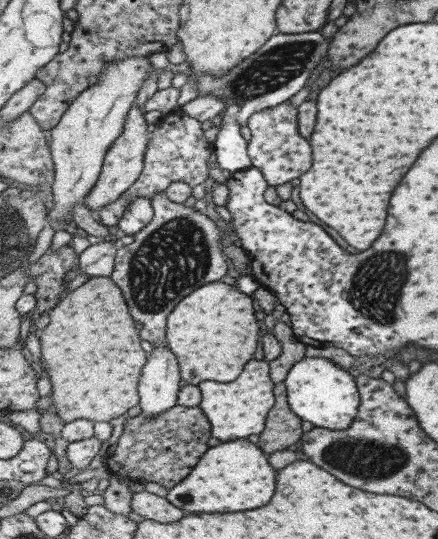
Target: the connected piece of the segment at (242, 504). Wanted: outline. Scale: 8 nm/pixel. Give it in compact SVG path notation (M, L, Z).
M247 438L210 447L195 469L167 493L169 503L191 513L233 513L257 509L275 493L275 469L267 463L263 449Z

